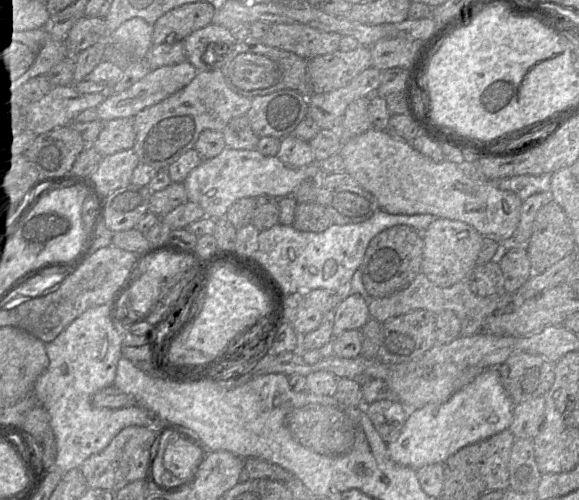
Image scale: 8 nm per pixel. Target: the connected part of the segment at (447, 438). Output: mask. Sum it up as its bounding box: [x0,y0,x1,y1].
[387,368,514,471]

